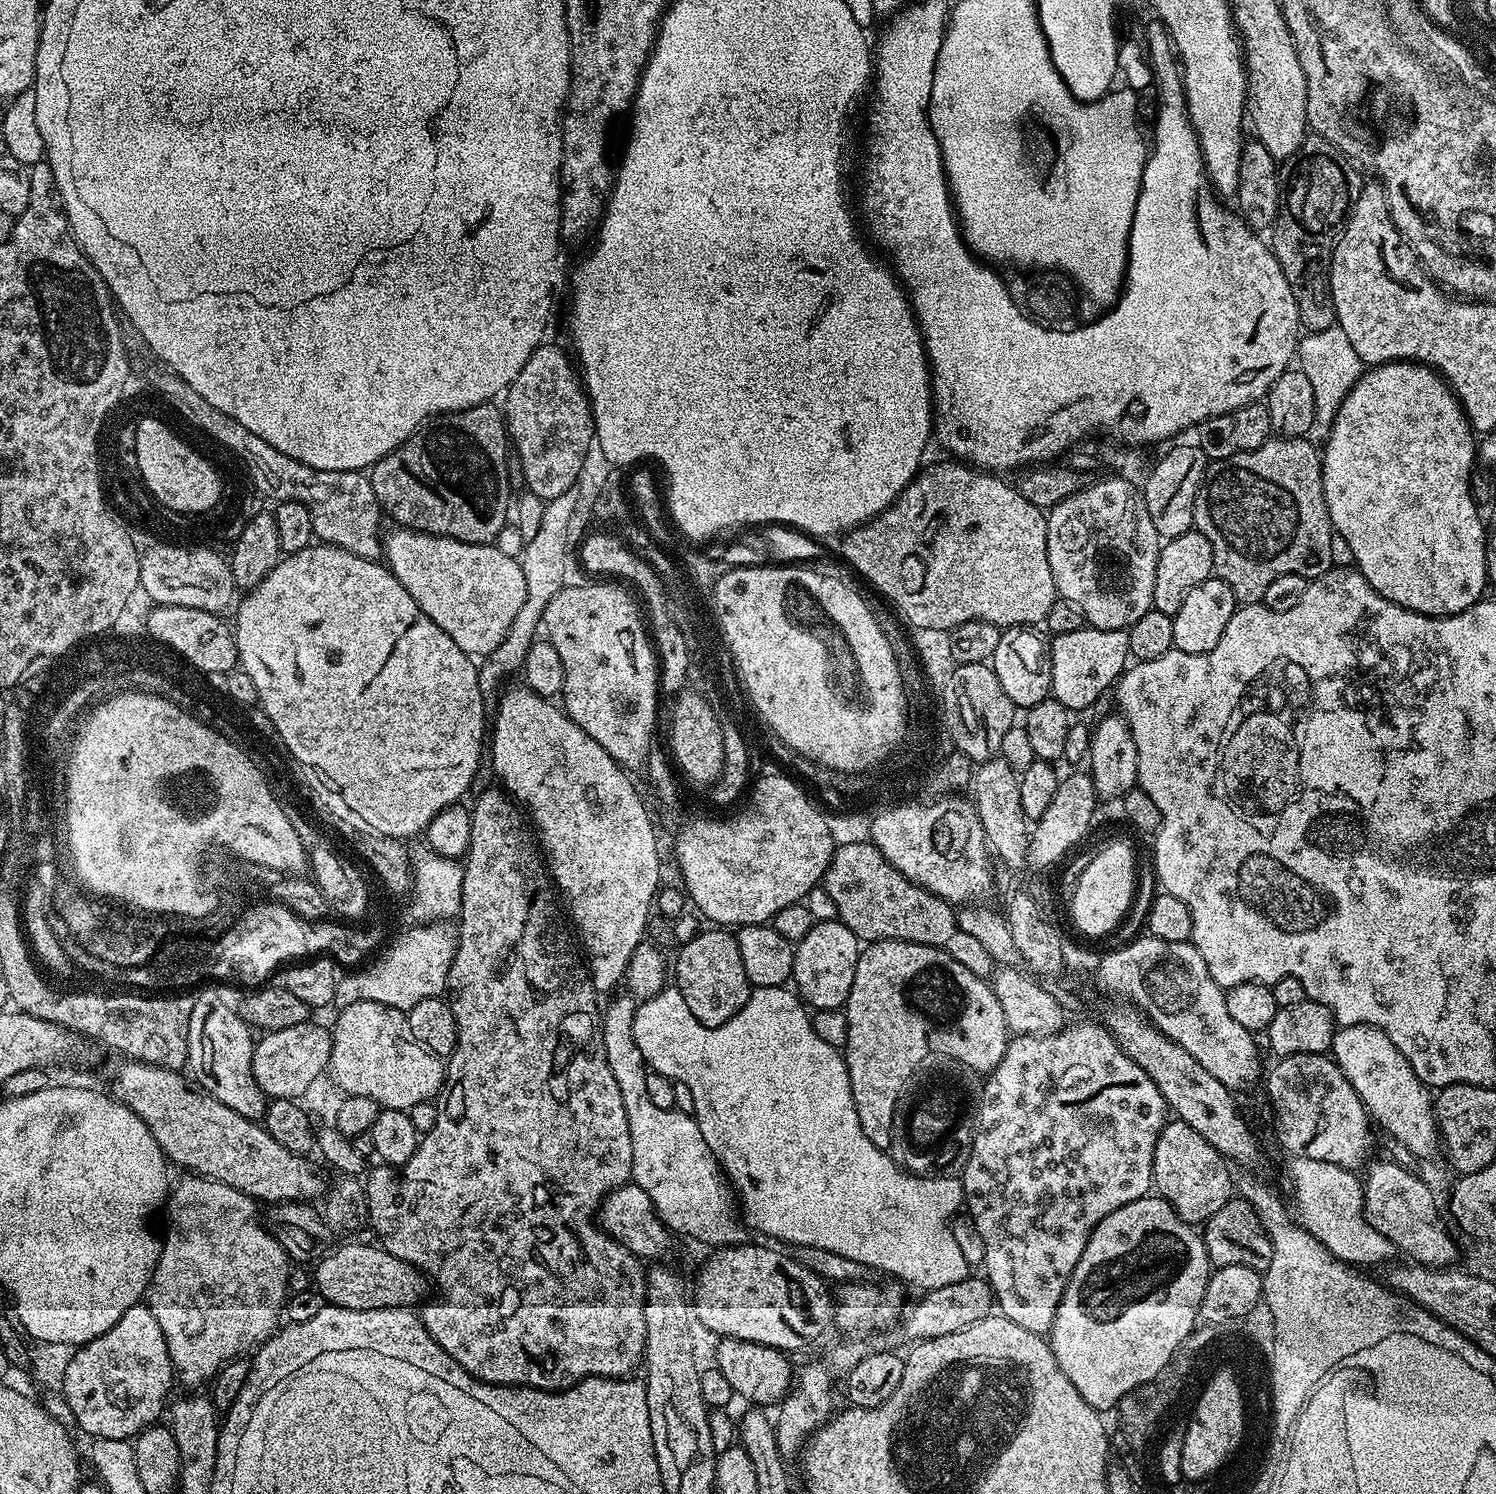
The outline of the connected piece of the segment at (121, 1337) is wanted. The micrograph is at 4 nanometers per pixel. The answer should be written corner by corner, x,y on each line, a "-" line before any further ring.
141,1302
130,1306
130,1310
126,1310
126,1314
122,1314
122,1318
118,1318
118,1322
114,1322
114,1326
106,1330
106,1334
76,1348
76,1353
65,1366
62,1393
64,1392
64,1400
68,1403
77,1426
82,1431
89,1432
92,1438
131,1441
145,1428
151,1428
157,1423
163,1412
165,1415
172,1380
174,1384
172,1359
168,1353
166,1338
162,1334
162,1326
158,1326
158,1318
154,1318
147,1303

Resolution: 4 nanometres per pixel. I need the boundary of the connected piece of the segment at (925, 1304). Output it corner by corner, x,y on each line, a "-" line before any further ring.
969,1275
962,1282
954,1282
954,1286
942,1286
925,1291
917,1304
909,1303
903,1309
898,1321
898,1329
911,1342
942,1338
942,1334
954,1334
958,1330
966,1330
974,1326
974,1322
982,1322
982,1318
993,1315
994,1297
987,1279
979,1275

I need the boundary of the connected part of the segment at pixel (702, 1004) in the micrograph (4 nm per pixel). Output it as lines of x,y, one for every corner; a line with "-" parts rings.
720,926
709,929
709,932
708,929
701,930
693,940
679,945
674,986
682,994
690,1014
694,1014
702,1026
717,1028
730,1022
730,1018
746,1006
753,987
746,978
746,969
742,967
742,954
738,954
735,935

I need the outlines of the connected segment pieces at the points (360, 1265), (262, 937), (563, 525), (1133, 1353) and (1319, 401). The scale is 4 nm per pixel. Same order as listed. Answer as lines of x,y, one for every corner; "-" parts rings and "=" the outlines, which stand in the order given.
372,1244
333,1247
327,1255
315,1261
315,1291
322,1293
329,1305
350,1310
382,1310
419,1305
425,1299
424,1291
430,1288
424,1273
413,1264
402,1262
402,1258
394,1258
394,1254
=
284,904
280,908
271,907
245,916
243,923
234,930
229,928
229,932
228,940
223,940
220,947
220,960
214,964
214,971
219,972
220,982
233,980
236,984
252,984
248,986
271,981
268,979
279,964
287,965
313,954
329,954
333,948
336,948
336,954
332,959
341,965
352,964
350,966
363,965
380,948
376,943
376,932
366,932
360,926
352,932
340,932
340,926
320,932
318,922
296,916
=
571,489
562,490
562,494
550,498
545,503
538,534
530,541
524,542
524,550
520,553
518,559
521,564
523,577
526,578
526,600
519,607
518,614
514,616
514,622
506,630
506,636
499,643
498,648
489,653
483,661
485,664
481,663
478,668
478,690
482,690
485,713
495,713
498,693
505,683
503,680
515,668
517,671
518,666
523,665
532,641
537,639
538,633
541,631
543,614
546,613
547,603
560,591
557,584
560,584
563,571
568,517
572,516
576,503
576,491
=
1149,1194
1141,1200
1135,1200
1114,1210
1114,1214
1102,1218
1102,1222
1098,1222
1095,1230
1088,1233
1088,1241
1082,1250
1082,1258
1078,1258
1078,1266
1074,1266
1074,1274
1070,1274
1068,1285
1062,1294
1062,1302
1056,1311
1050,1333
1050,1343
1056,1365
1062,1370
1062,1374
1066,1374
1066,1378
1070,1378
1070,1382
1074,1382
1078,1394
1082,1394
1082,1398
1086,1398
1086,1402
1090,1402
1092,1408
1097,1410
1115,1409
1116,1405
1120,1403
1120,1399
1126,1394
1130,1394
1130,1390
1150,1382
1158,1373
1164,1371
1183,1340
1194,1332
1200,1319
1202,1294
1206,1294
1206,1282
1209,1275
1208,1255
1197,1229
1193,1225
1187,1224
1165,1200
1160,1199
1159,1195
=
1340,327
1318,330
1311,336
1311,340
1304,341
1303,358
1308,376
1315,384
1316,400
1314,403
1315,425
1310,433
1311,439
1316,442
1323,441
1328,435
1332,421
1335,420
1342,402
1350,394
1350,390
1365,371
1365,364
1354,354
1354,346
1350,346
1350,338
1342,334

